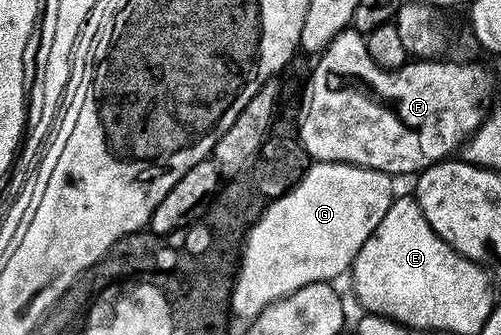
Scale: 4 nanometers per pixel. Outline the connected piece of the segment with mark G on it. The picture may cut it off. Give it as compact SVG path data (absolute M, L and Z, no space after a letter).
M315 162L302 175L303 184L287 199L275 204L270 215L255 228L254 236L251 236L243 267L244 281L235 292L235 309L232 313L236 317L255 319L273 302L301 290L301 286L320 283L324 278L335 278L331 276L339 276L342 272L344 275L357 258L361 246L365 246L365 238L377 230L381 218L385 218L385 210L389 210L397 195L396 181L388 172L381 170L369 170L352 164Z

